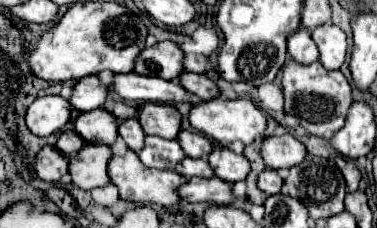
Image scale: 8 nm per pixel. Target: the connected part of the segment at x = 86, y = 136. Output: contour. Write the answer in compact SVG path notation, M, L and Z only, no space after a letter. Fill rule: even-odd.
M106 109L80 113L80 117L76 119L76 131L88 143L112 145L118 137L116 117L112 113L108 113Z

